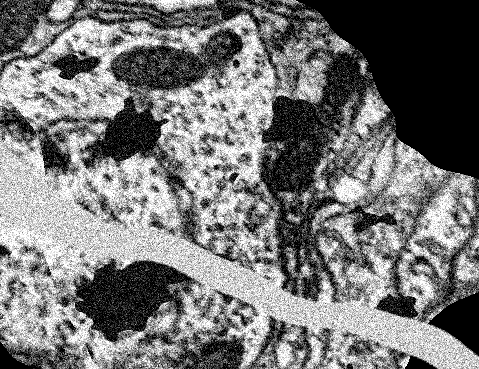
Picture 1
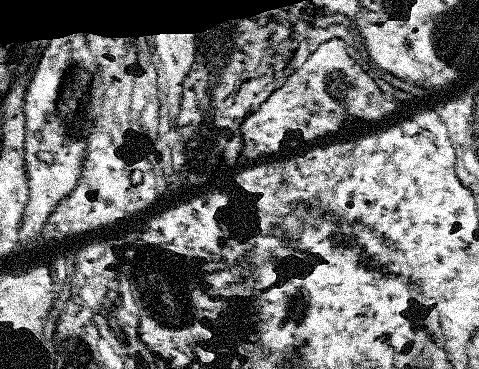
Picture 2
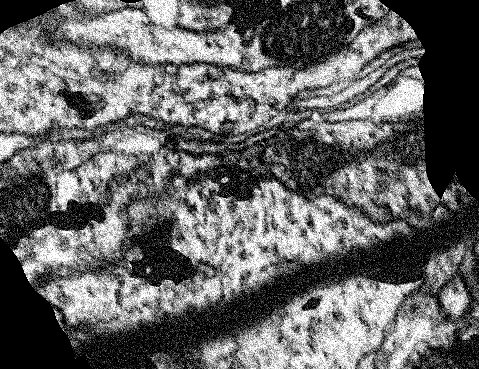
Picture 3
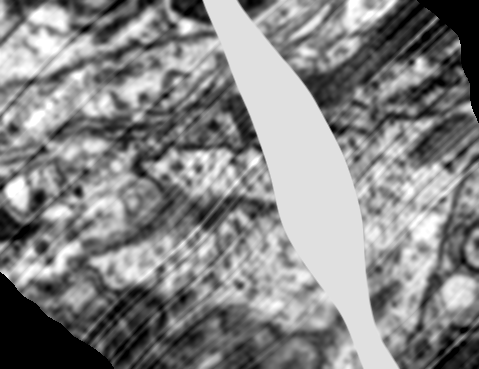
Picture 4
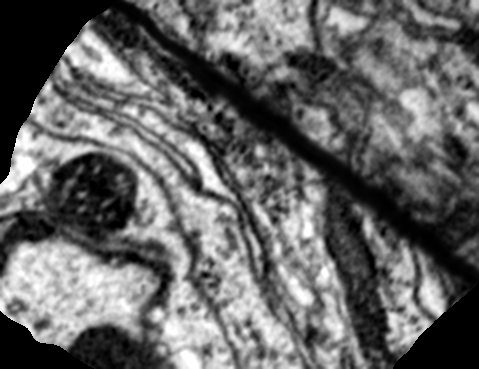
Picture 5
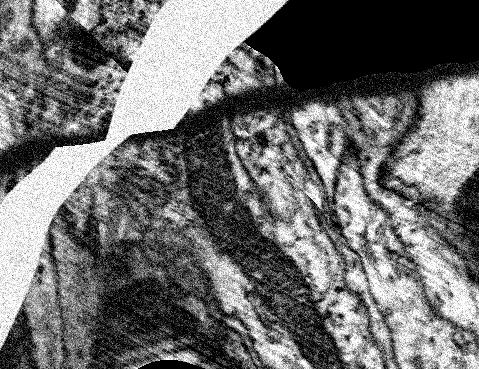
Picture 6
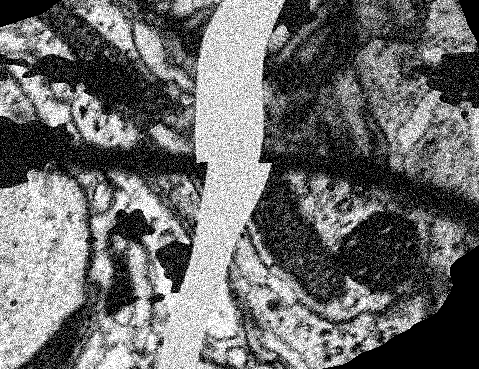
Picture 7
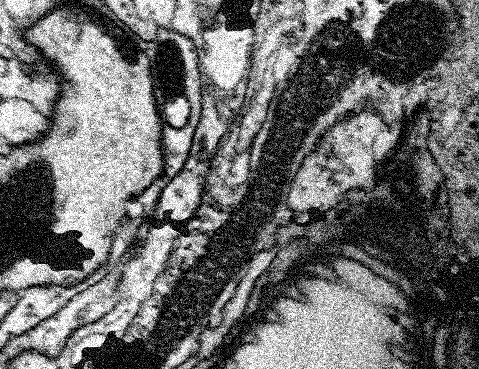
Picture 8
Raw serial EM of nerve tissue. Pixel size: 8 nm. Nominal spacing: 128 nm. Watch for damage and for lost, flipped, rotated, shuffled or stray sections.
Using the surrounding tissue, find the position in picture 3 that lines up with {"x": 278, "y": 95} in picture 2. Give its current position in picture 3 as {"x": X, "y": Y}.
{"x": 401, "y": 217}

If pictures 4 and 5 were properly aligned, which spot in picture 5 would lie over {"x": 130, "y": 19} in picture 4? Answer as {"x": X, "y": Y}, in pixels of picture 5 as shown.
{"x": 134, "y": 268}

